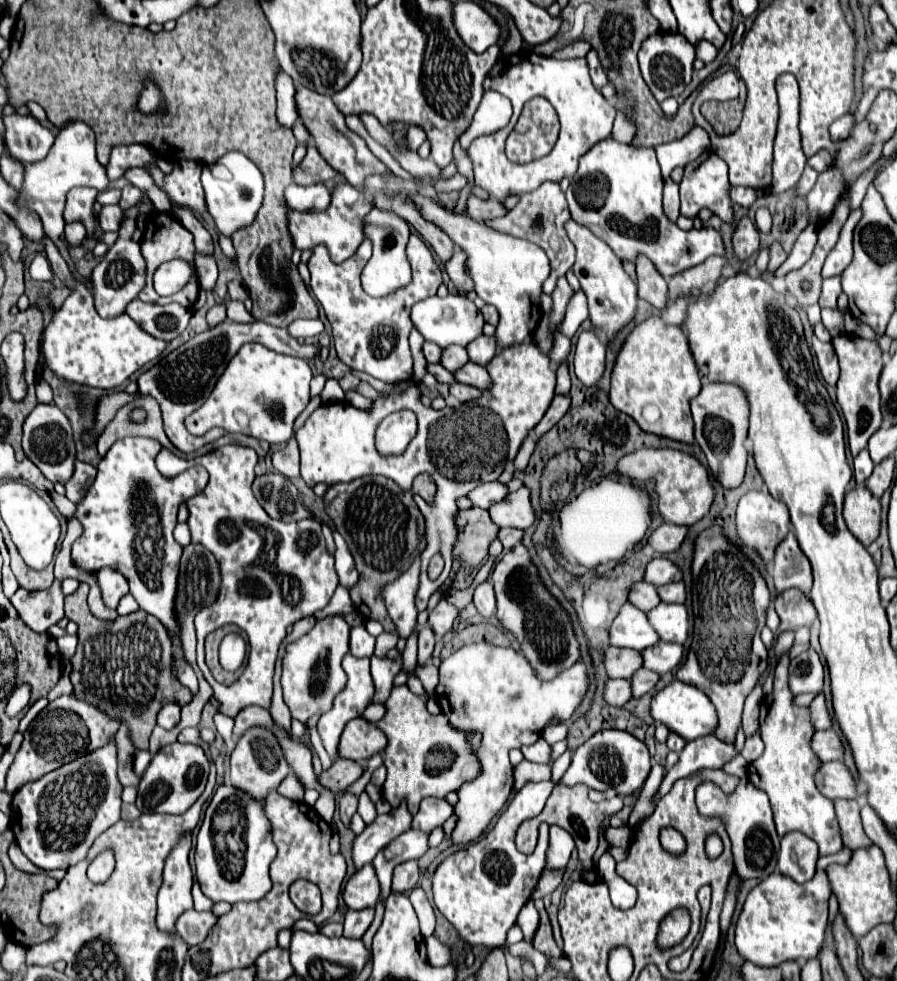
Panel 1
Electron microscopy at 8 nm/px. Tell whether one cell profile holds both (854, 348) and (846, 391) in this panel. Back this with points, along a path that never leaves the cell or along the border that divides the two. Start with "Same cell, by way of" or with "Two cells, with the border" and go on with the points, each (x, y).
Same cell, by way of (865, 367)

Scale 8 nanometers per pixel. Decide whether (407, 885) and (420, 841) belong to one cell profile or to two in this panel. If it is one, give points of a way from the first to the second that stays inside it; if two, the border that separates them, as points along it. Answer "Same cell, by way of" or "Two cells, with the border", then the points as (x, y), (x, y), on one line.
Two cells, with the border (392, 892), (392, 878), (394, 868), (397, 868), (397, 865), (400, 865), (405, 861), (417, 860)

